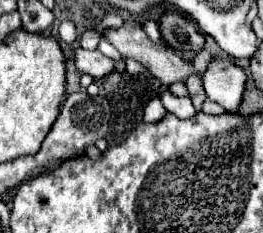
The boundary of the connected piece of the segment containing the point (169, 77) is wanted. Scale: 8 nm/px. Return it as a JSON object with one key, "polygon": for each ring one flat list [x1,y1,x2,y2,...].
{"polygon":[[126,20,126,22,122,24,122,28,106,30,104,36,118,48,118,52,120,52,122,58,132,58,132,60,140,62,142,66,146,66,146,68,152,72,152,76,156,76,156,78,158,78,162,84,166,84,166,86,170,86,172,82,184,82,190,72,196,72,198,76,202,76,202,70,206,70,206,64,208,64,210,58,212,58,208,50,202,50,202,52,192,60,192,64,184,62,184,60,182,60,174,50,170,50,166,44,152,42,152,40,146,36,144,30,140,32,140,22,138,22,138,20]]}

